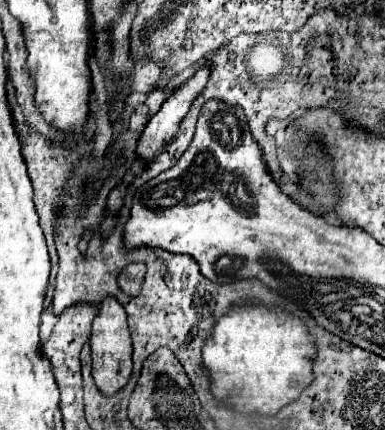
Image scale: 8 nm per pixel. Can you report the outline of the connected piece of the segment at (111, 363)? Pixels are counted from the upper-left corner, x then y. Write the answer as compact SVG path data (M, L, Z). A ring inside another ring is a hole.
M115 298L103 300L103 304L93 320L93 332L91 332L89 344L91 344L91 364L93 364L95 384L103 396L111 398L115 392L119 392L129 382L129 376L133 372L127 314L125 314L125 308Z

